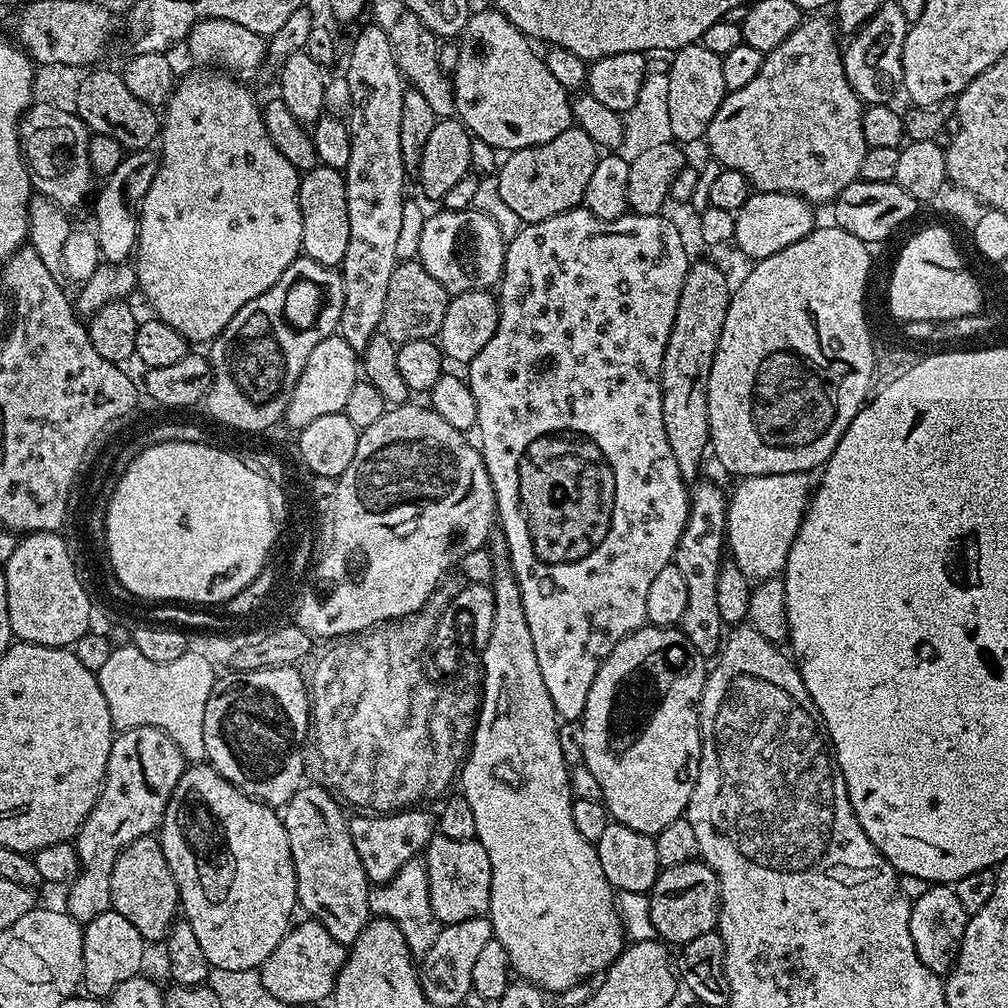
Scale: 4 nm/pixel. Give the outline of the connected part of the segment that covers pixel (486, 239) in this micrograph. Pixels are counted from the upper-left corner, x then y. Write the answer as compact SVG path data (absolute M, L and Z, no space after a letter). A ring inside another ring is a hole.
M438 210L420 228L420 253L418 259L422 266L430 270L444 284L450 294L478 290L485 286L499 285L502 275L502 237L498 226L486 214L475 210Z

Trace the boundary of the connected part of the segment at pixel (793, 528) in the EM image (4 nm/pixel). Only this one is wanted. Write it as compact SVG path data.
M807 472L790 474L766 474L765 476L745 476L739 481L736 493L731 493L728 501L728 530L726 548L730 558L748 576L749 581L759 582L772 576L780 576L788 567L788 555L798 534L808 501L814 492L814 480Z

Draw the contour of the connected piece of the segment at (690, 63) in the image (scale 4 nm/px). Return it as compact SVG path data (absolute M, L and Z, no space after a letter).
M699 42L688 44L685 48L677 48L671 53L672 65L666 68L669 76L670 94L667 105L670 108L670 123L673 141L689 146L695 140L703 141L708 134L708 127L718 114L718 106L722 106L728 92L726 81L722 78L722 57L706 50Z

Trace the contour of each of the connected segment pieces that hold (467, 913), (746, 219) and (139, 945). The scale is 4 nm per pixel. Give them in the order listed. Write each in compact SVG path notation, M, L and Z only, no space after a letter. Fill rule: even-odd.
M433 835L422 853L422 861L429 876L430 906L441 925L489 915L492 906L492 867L479 840Z
M753 191L746 202L742 202L739 212L735 213L735 247L755 261L770 258L770 254L778 254L778 250L786 250L786 246L794 246L794 242L812 233L812 212L813 205L800 196Z
M111 910L98 914L90 923L83 925L84 945L82 946L82 962L84 963L84 979L82 988L89 997L107 998L122 982L141 971L140 963L144 960L146 942L138 930L134 930L131 922L126 922L122 914Z

